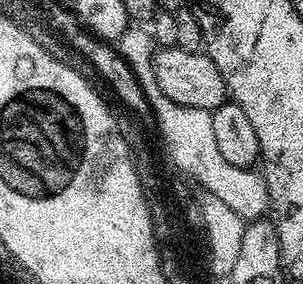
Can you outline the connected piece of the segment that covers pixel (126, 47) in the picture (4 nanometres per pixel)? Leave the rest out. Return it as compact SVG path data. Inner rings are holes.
M129 26L122 33L118 41L120 55L132 67L132 71L138 77L142 89L146 93L148 103L152 107L155 116L156 129L159 142L164 142L172 163L184 175L189 175L204 193L213 195L221 200L227 208L231 209L242 220L251 221L267 216L270 211L268 202L268 190L263 174L259 170L230 165L226 157L218 150L218 144L214 141L214 121L211 111L206 109L190 109L186 105L178 105L170 101L158 89L154 69L152 68L152 56L154 44L151 34L147 30L139 31L139 26Z

